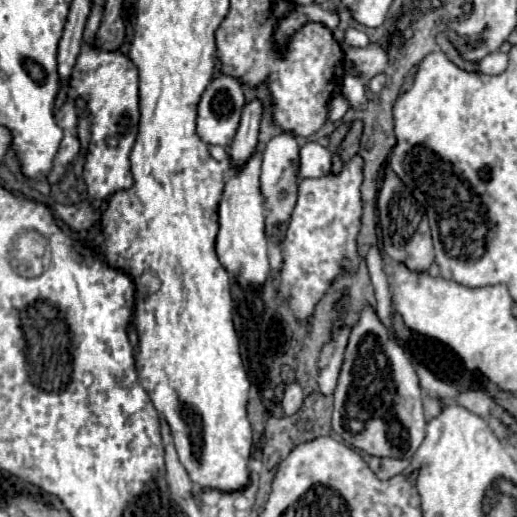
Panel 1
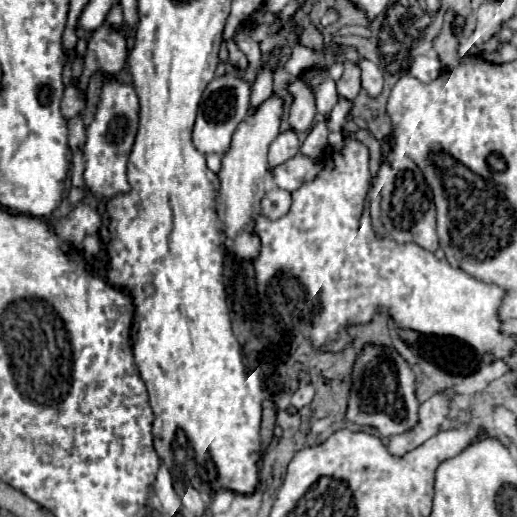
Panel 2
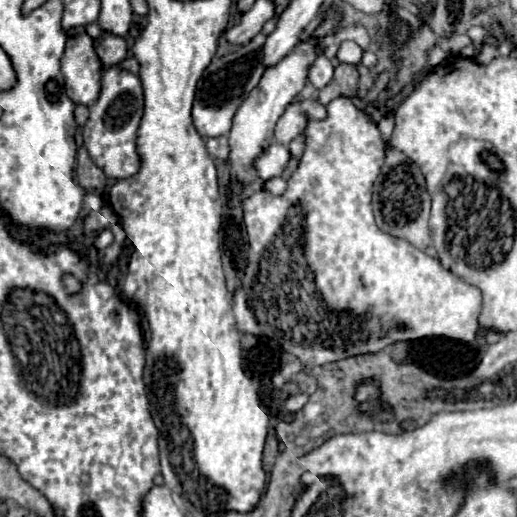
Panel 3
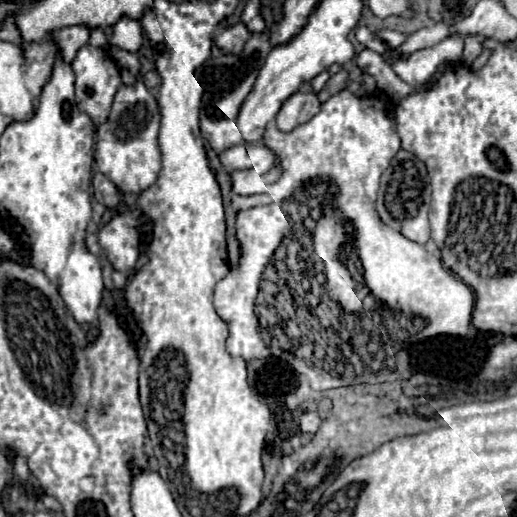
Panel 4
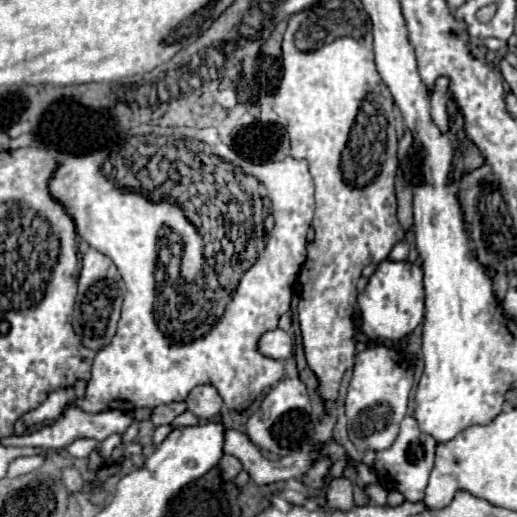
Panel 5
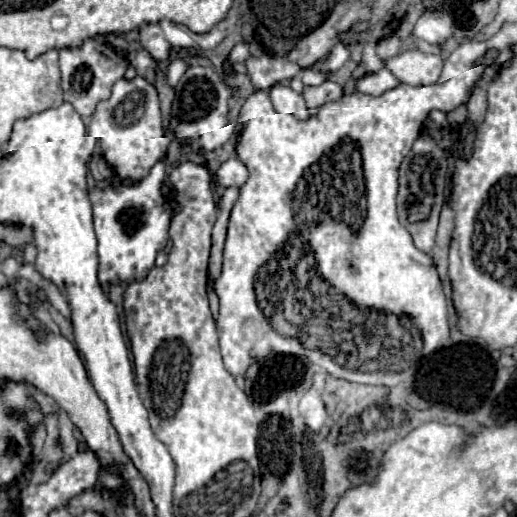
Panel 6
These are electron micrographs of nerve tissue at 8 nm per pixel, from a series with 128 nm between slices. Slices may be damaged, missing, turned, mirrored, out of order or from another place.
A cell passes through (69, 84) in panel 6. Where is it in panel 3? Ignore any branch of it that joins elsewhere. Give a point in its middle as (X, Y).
(81, 67)

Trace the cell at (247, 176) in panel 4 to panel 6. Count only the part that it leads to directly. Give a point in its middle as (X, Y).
(233, 173)

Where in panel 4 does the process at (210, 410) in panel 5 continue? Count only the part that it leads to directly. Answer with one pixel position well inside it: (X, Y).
(301, 108)

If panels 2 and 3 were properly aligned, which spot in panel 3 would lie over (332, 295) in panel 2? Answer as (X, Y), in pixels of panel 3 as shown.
(322, 296)

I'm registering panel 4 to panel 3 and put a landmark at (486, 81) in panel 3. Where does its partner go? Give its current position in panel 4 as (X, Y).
(486, 80)

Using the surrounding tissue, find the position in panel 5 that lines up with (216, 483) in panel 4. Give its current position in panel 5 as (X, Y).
(327, 48)

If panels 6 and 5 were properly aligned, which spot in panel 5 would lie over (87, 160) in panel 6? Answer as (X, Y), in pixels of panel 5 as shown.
(425, 373)

